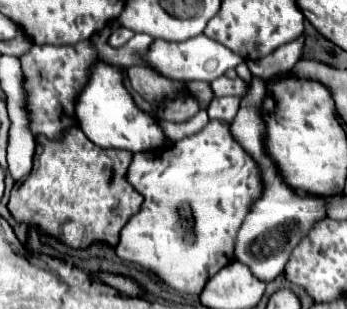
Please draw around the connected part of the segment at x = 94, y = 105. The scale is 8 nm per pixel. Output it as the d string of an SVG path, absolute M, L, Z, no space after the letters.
M103 61L91 69L91 81L77 99L77 121L87 139L103 149L127 149L137 153L159 149L165 141L165 133L157 121L149 113L141 111L123 87L121 67L113 67Z

